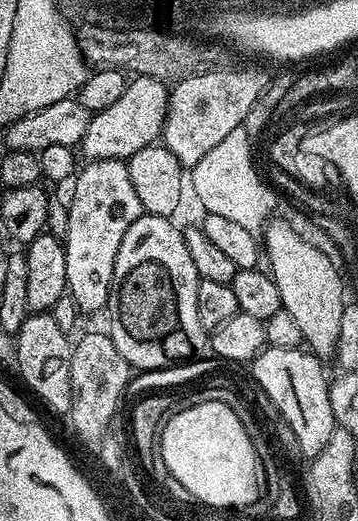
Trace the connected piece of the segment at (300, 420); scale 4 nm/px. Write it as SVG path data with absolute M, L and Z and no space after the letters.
M266 345L265 349L251 363L254 380L261 385L262 392L277 405L277 410L281 413L280 421L291 428L299 442L302 455L309 460L312 460L319 452L323 452L327 440L331 440L331 432L335 429L331 396L329 395L331 382L328 377L325 379L325 370L321 366L324 366L322 359L310 354L308 349L296 346Z

